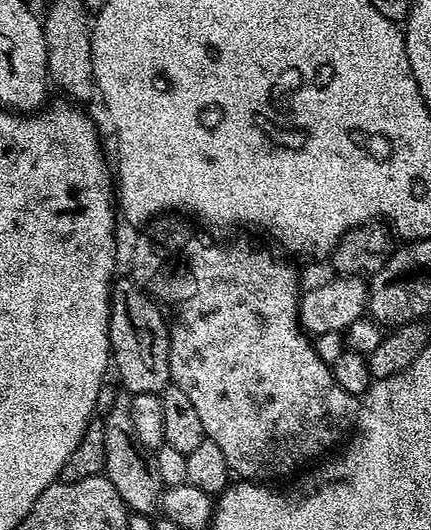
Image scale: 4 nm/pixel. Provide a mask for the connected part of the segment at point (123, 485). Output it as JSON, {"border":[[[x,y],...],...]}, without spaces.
{"border":[[[118,395],[117,404],[104,413],[105,433],[103,442],[107,446],[105,470],[103,475],[119,490],[119,498],[123,498],[126,509],[133,514],[153,514],[161,503],[163,485],[159,478],[159,466],[154,453],[139,442],[139,434],[135,434],[135,425],[131,423],[130,397]]]}

